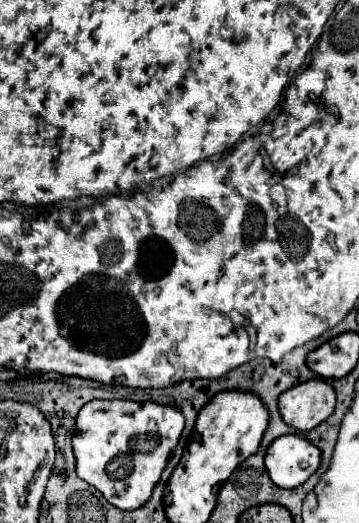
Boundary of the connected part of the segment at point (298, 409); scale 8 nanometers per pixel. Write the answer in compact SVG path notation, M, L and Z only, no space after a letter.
M311 379L287 389L279 397L279 411L287 425L297 431L311 431L335 409L335 391L323 379Z

